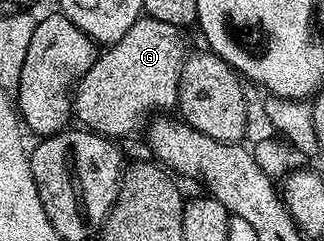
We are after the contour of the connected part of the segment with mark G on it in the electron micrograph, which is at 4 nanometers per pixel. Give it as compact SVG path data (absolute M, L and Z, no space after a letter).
M146 16L139 18L121 36L121 40L110 43L100 53L98 60L85 72L85 76L79 79L77 93L73 98L73 114L80 118L82 125L94 134L101 134L104 138L120 140L134 135L135 130L154 110L174 111L179 105L179 81L183 75L183 64L189 57L187 50L187 38L180 27L173 24L165 24L162 20L153 20Z

